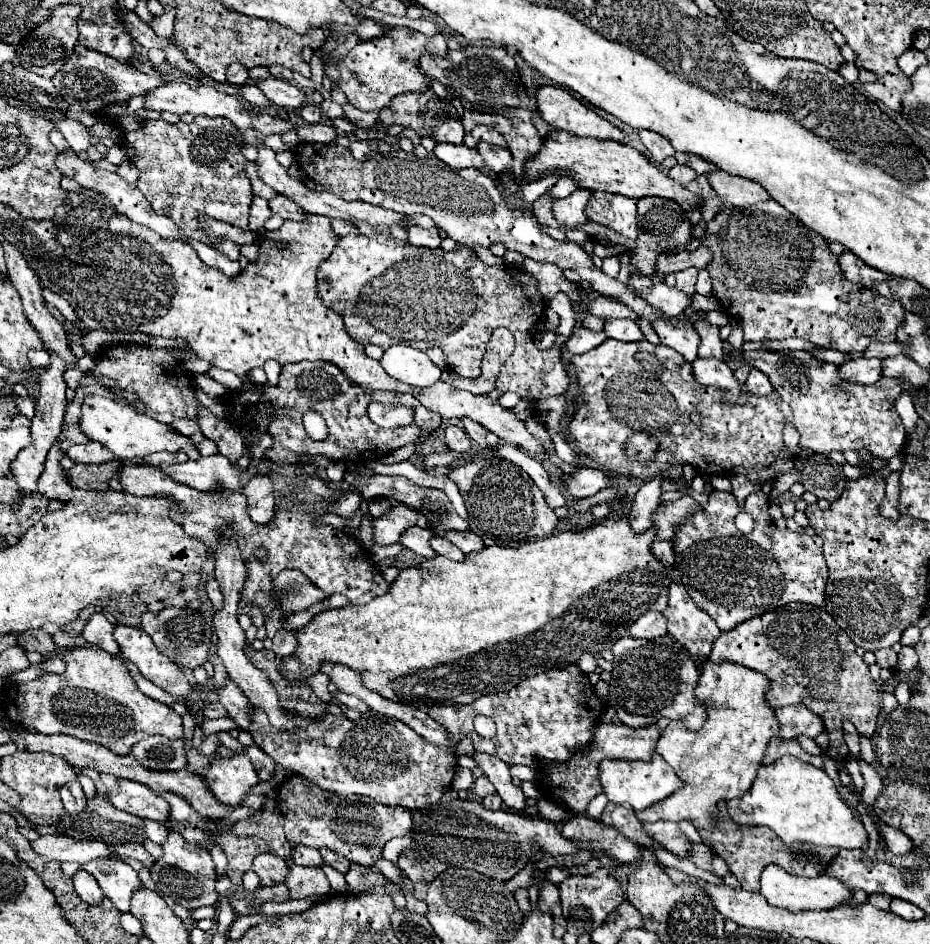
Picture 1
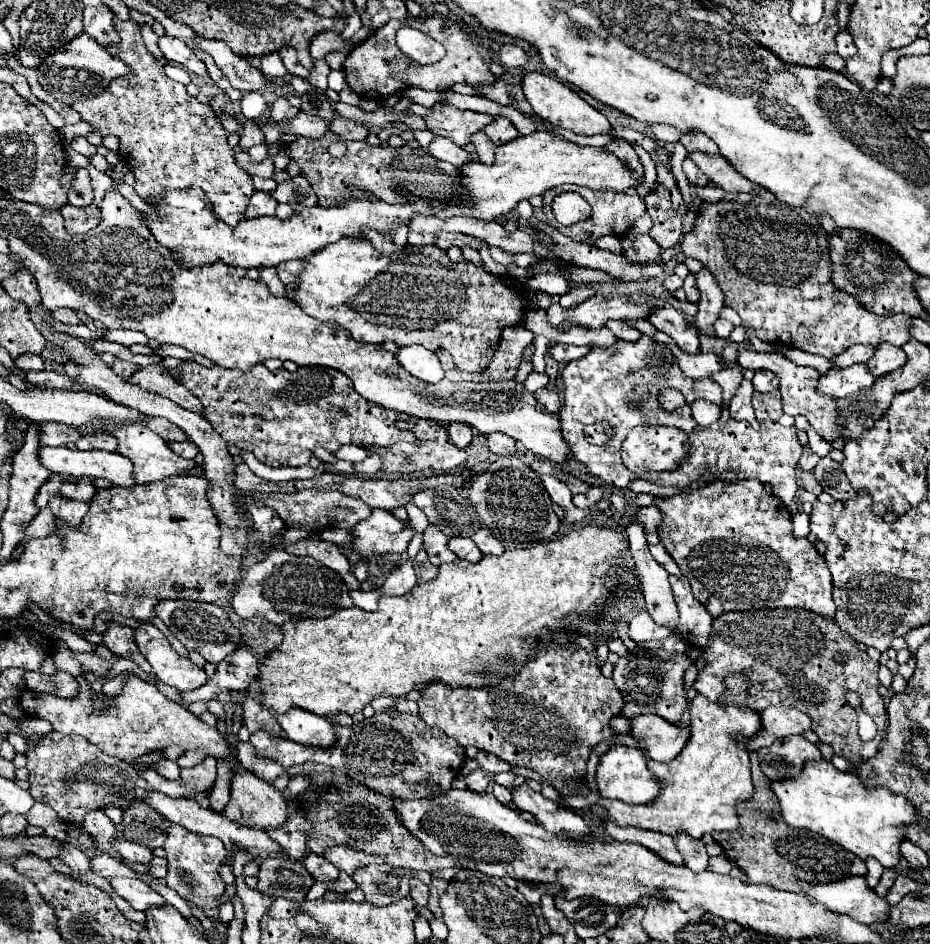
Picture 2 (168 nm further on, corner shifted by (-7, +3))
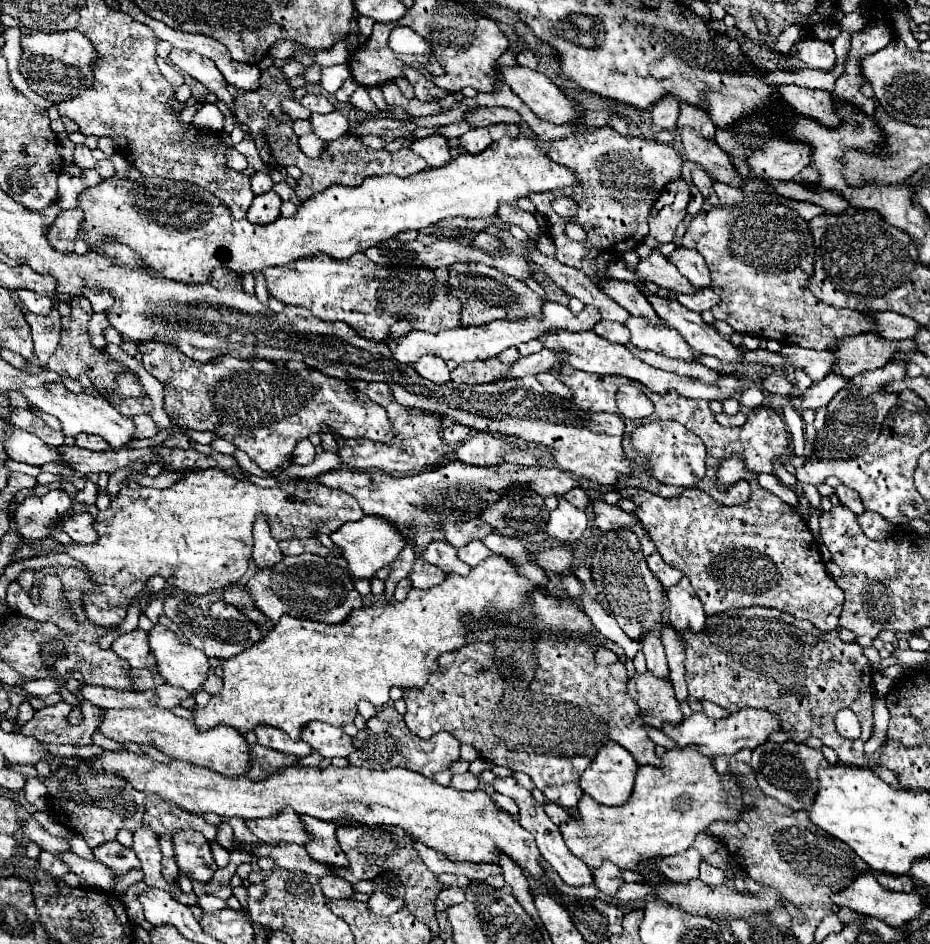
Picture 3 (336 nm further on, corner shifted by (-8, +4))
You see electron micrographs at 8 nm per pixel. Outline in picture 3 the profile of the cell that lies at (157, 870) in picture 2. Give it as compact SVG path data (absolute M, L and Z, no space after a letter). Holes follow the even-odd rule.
M163 858L161 860L161 866L163 866L163 878L167 880L167 882L177 882L177 864L175 864L175 860L173 858Z

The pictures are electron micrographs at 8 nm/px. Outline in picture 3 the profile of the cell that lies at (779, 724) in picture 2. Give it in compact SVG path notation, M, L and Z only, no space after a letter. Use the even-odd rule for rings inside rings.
M745 708L739 710L735 714L731 714L725 720L711 720L707 718L703 712L691 714L689 718L685 718L679 726L663 726L661 728L665 736L669 736L677 746L689 746L689 744L697 744L699 752L705 756L719 756L719 754L737 754L743 748L757 748L761 744L767 742L767 738L773 732L781 730L781 722L779 716L773 714L771 710L755 710L755 708Z

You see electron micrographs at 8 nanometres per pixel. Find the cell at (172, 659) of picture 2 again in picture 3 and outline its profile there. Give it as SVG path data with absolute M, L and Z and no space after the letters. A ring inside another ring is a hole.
M155 624L149 632L149 646L157 660L157 670L167 684L187 692L205 684L209 662L201 650L181 644L177 636L161 624Z

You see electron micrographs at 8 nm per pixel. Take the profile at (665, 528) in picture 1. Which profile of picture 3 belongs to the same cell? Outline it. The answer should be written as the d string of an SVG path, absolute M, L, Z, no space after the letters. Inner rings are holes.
M595 502L593 510L595 510L595 524L597 524L597 528L601 528L601 530L627 528L639 538L639 544L641 544L641 550L643 550L645 556L651 556L655 552L655 544L649 538L649 534L645 532L645 528L641 526L637 514L625 512L619 506L605 504L605 502Z

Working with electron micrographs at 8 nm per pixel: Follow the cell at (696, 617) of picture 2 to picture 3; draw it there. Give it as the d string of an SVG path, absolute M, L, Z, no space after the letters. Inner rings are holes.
M683 576L675 586L667 588L667 610L669 620L679 632L695 632L699 634L705 626L705 612L701 600L697 598L691 582Z

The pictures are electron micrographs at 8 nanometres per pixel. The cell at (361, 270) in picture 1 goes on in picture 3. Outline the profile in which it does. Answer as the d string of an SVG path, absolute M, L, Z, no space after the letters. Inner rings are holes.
M363 252L347 260L317 254L309 260L291 262L291 266L265 268L263 276L269 294L283 304L303 306L325 322L345 322L369 340L385 340L387 330L397 318L413 318L417 320L417 330L425 332L459 328L459 298L451 298L447 282L439 282L435 272L427 266L389 270L371 262Z

